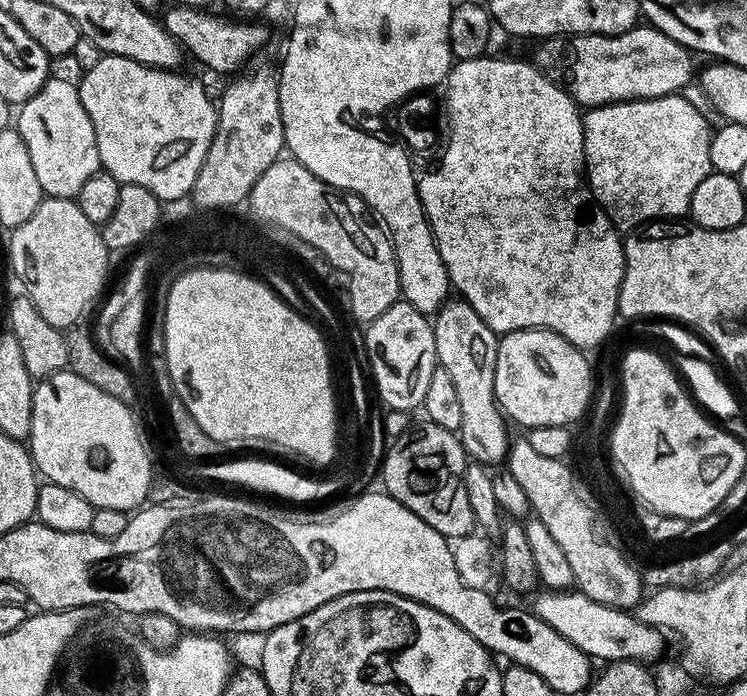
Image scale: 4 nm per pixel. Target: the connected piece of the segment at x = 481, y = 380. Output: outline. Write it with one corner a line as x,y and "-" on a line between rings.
462,298
444,301
443,306
434,313
432,329
439,367
444,368
454,381
462,409
462,426
458,435
464,451
471,459
473,456
484,464
490,464
489,466
499,465
507,457
510,435
508,436
506,417
496,403
494,390
497,333
492,332
490,326
486,326
486,322
478,318
474,306
470,306

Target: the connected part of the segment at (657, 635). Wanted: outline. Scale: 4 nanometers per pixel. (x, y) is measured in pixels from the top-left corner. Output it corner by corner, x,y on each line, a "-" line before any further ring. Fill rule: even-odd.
544,590
536,598
530,604
530,611
542,618
546,626
558,630
558,634
562,634
566,642
574,642
574,646
578,646
578,650
582,650
593,661
612,663
634,660
651,664
662,654
663,631
642,623
635,615
623,609
594,602
579,590

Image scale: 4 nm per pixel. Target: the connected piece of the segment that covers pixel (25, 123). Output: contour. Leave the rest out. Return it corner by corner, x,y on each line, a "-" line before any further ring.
49,78
38,90
38,94
30,97
25,104
19,105
14,116
14,128
26,142
26,150
30,154
30,163
34,166
34,175
38,178
38,186
45,197
54,200
71,200
82,190
82,186
95,172
101,171
100,155
94,138
94,126
90,122
90,114
86,114
86,106
80,101
80,89
68,80

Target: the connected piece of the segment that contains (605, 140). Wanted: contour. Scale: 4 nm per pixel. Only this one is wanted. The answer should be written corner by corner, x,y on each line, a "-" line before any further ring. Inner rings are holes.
684,94
660,96
657,100
622,100
619,104
603,104
600,108
590,108
583,113
584,122
584,174
588,181
588,188
592,191
592,198
608,215
610,222
617,230
631,230
649,222
659,222
665,218
680,218
685,215
690,206
690,198
698,182
706,178
712,171
710,162
710,142
713,129
708,128
708,120
684,97

